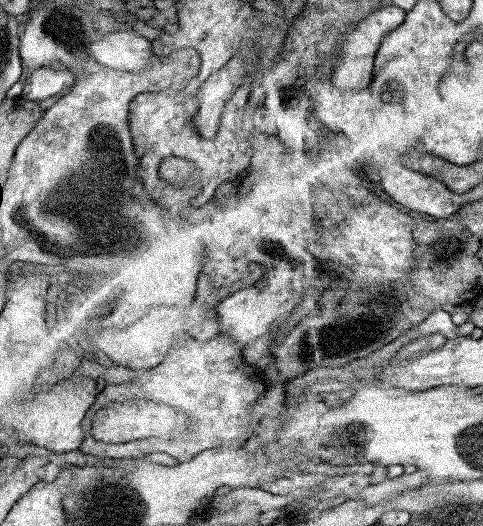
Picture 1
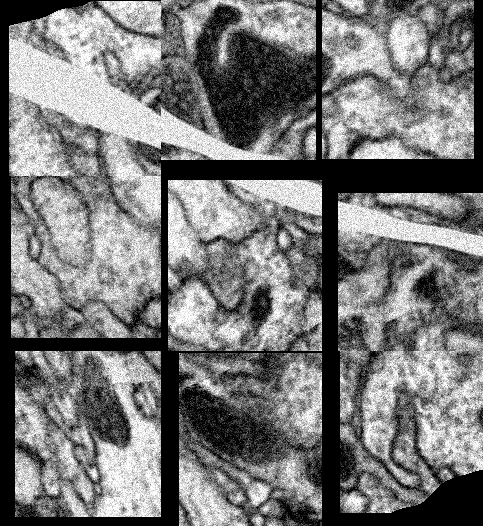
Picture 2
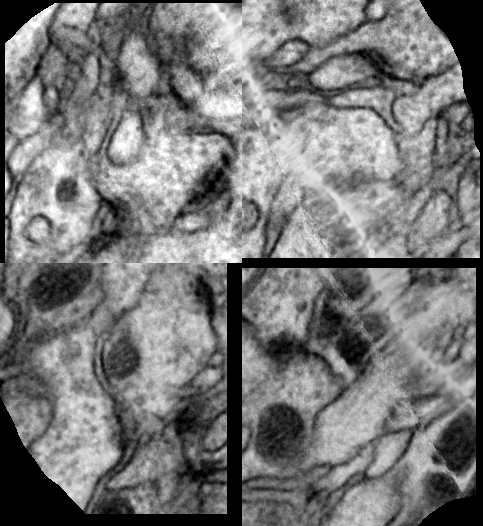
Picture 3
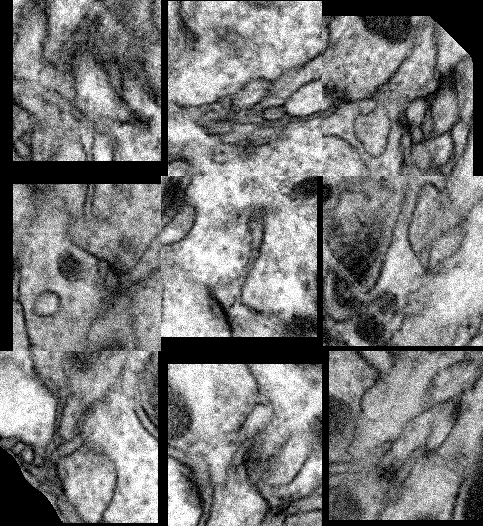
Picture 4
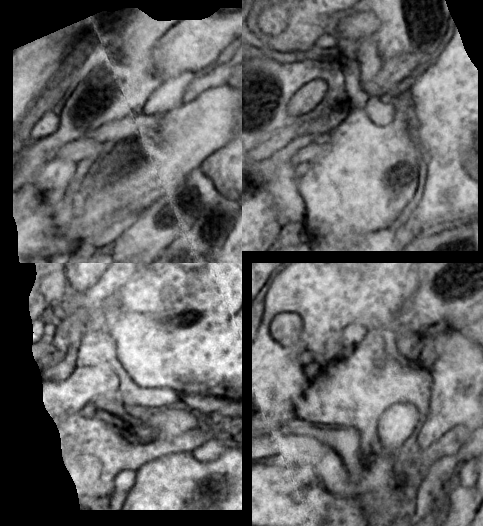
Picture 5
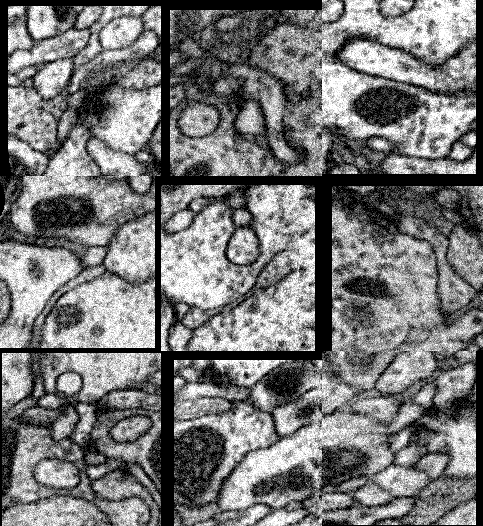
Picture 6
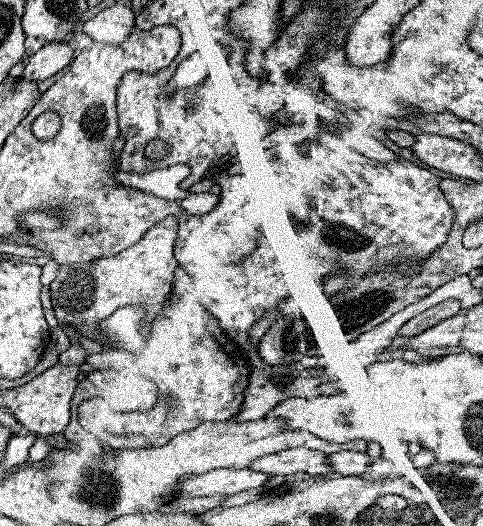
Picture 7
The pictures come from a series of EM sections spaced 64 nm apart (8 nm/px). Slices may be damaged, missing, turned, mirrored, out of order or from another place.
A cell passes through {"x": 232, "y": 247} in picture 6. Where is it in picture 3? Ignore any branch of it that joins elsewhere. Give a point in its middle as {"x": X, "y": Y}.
{"x": 247, "y": 215}

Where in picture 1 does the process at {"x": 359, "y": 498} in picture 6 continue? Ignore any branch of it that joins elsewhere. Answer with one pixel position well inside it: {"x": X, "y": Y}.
{"x": 337, "y": 486}

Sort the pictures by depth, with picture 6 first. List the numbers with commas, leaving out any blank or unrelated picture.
6, 5, 3, 4, 7, 1, 2

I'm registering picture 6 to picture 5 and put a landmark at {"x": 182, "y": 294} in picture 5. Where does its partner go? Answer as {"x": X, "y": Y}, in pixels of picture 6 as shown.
{"x": 353, "y": 310}

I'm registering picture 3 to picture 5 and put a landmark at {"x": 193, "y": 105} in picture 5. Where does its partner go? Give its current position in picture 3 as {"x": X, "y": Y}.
{"x": 362, "y": 442}

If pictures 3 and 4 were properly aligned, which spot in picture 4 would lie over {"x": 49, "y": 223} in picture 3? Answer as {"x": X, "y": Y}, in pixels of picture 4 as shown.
{"x": 58, "y": 295}

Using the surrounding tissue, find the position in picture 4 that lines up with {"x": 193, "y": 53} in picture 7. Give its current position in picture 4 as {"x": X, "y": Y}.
{"x": 92, "y": 135}

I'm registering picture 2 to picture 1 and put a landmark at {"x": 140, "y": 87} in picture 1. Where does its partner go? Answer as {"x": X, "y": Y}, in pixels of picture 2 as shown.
{"x": 379, "y": 73}

